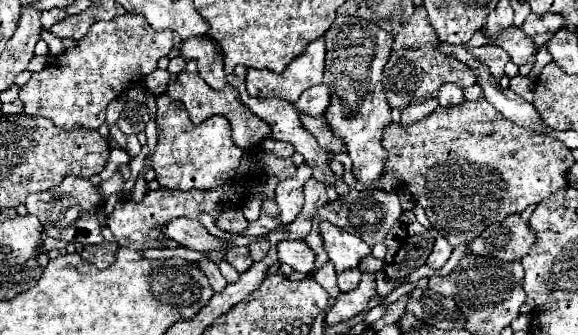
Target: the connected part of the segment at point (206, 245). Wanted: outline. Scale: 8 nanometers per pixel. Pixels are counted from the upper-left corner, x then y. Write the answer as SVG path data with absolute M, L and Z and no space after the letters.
M175 217L169 223L161 225L161 231L165 233L165 237L177 241L179 245L185 245L185 247L201 251L201 253L215 251L221 245L217 237L207 233L207 229L191 217Z

